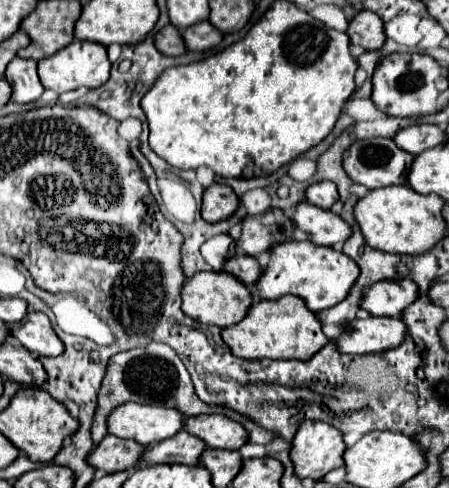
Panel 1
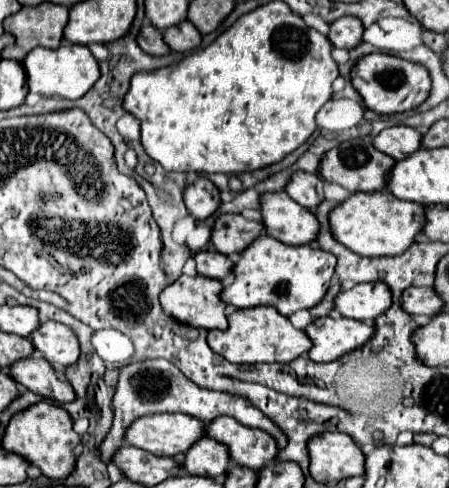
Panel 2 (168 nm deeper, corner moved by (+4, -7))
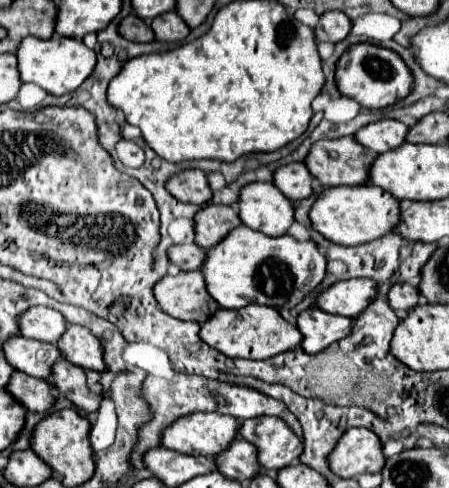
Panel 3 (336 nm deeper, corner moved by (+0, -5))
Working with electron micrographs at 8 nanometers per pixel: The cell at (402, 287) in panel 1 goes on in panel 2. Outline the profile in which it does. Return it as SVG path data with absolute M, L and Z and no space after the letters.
M384 282L356 284L346 292L338 292L334 298L334 310L340 316L362 322L376 320L376 316L388 310L388 304L392 304L392 300Z

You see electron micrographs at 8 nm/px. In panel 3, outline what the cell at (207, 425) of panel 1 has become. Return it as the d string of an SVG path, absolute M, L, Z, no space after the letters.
M258 416L244 420L240 426L240 438L256 446L258 464L266 470L280 470L302 454L302 442L280 418Z

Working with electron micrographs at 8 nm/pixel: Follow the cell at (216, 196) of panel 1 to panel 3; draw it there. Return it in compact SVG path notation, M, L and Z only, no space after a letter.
M184 170L176 176L172 176L166 182L166 188L180 202L204 206L212 200L212 190L210 190L206 172L202 172L202 170Z

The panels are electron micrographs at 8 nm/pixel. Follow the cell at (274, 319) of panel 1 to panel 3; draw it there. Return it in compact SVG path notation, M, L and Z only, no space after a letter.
M250 304L240 310L220 310L216 312L206 324L202 324L200 338L216 348L218 352L234 358L246 358L246 360L264 360L272 358L276 354L294 350L302 342L300 330L284 320L276 308L270 306L260 306L260 304Z

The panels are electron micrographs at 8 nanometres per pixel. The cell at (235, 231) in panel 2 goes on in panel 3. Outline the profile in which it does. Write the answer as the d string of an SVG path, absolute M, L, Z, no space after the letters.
M210 204L196 214L196 244L204 250L216 246L216 242L224 240L234 228L240 226L240 216L230 206Z

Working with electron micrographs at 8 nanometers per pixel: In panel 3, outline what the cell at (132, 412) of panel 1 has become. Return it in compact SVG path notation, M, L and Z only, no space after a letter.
M196 412L166 426L160 436L160 446L190 456L214 456L226 450L236 434L236 418L216 412Z

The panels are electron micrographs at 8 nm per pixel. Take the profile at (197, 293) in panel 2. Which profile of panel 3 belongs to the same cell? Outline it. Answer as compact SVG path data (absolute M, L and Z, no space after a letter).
M180 272L178 276L164 276L154 286L154 296L160 308L178 320L196 320L198 324L204 324L216 310L220 310L218 302L206 290L202 272Z

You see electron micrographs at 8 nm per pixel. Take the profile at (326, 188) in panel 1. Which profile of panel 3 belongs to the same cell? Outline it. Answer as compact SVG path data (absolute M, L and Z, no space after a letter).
M302 162L296 164L286 164L282 168L278 168L274 172L274 184L278 190L284 192L286 198L290 198L292 202L310 198L314 194L312 188L312 174L308 172L308 168Z

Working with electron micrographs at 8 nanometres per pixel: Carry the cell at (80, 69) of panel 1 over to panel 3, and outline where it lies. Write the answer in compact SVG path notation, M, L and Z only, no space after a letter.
M28 36L20 42L16 56L18 56L18 70L22 82L34 82L54 96L62 96L62 94L70 94L72 90L78 90L80 84L92 74L98 62L96 52L84 46L80 40L58 38L58 36L50 40Z

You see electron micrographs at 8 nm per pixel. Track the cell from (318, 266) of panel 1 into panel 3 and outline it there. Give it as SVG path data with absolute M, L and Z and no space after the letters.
M238 226L206 254L202 266L206 288L220 308L244 308L264 304L272 308L294 308L326 276L326 258L314 242L298 242L290 234L272 238L248 226Z

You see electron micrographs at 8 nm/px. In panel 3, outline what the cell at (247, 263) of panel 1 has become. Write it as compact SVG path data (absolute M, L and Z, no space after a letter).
M184 244L184 246L172 246L168 250L168 256L172 264L190 272L190 270L200 270L200 266L204 264L206 252L200 250L200 246L196 244Z

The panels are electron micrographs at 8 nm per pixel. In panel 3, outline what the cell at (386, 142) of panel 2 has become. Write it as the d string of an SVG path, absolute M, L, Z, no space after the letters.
M380 120L380 122L372 122L360 128L354 134L354 138L368 150L382 154L388 150L396 150L400 144L404 144L408 130L410 126L406 126L400 120Z

